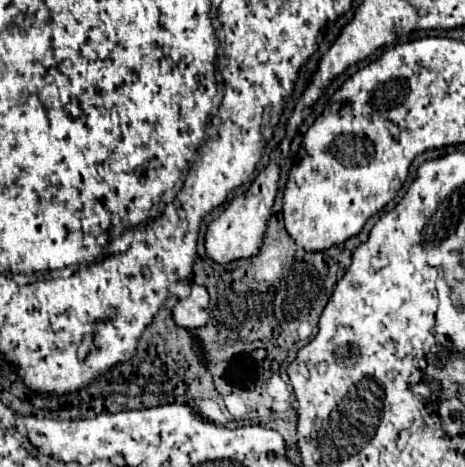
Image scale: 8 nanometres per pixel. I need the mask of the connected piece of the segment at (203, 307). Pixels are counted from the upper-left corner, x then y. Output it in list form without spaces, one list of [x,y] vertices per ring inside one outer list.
[[[192,286],[188,298],[174,306],[174,322],[182,328],[196,330],[208,322],[208,290],[204,286]]]

